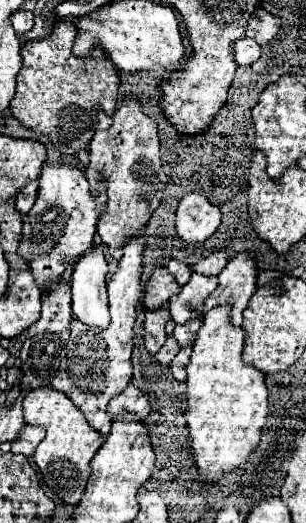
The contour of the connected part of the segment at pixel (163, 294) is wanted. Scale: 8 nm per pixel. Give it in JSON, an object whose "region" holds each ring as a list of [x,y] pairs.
{"region":[[[155,268],[151,278],[145,284],[145,294],[143,294],[143,304],[149,310],[161,308],[163,302],[167,302],[173,294],[179,292],[179,284],[175,278],[167,272],[167,268]]]}

